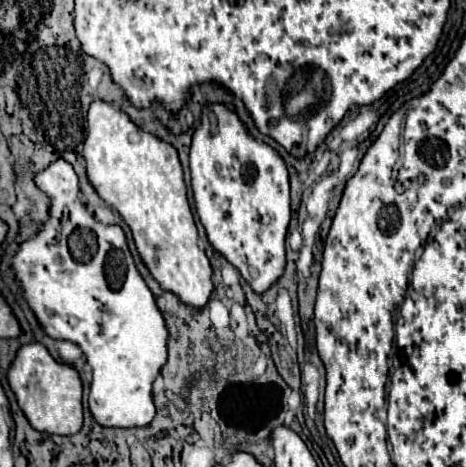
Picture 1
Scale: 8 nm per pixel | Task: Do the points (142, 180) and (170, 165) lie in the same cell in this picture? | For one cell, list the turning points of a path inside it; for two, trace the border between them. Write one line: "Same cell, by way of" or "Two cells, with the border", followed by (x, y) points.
Same cell, by way of (153, 168)

